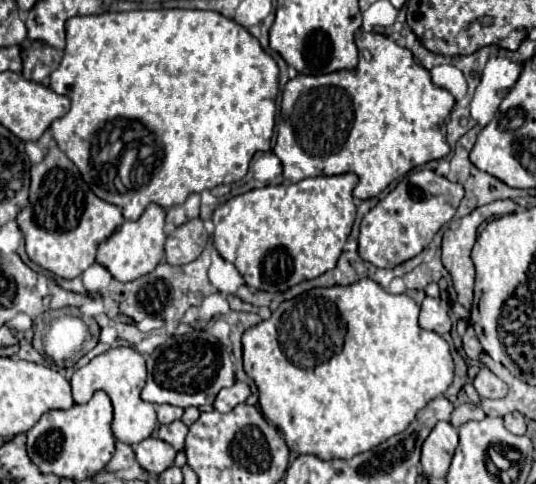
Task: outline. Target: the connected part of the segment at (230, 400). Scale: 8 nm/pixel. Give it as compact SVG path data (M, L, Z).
M235 382L231 388L223 388L223 390L217 394L213 406L215 406L215 410L219 410L219 412L231 412L237 404L245 402L247 396L249 396L249 386L247 386L245 382Z

